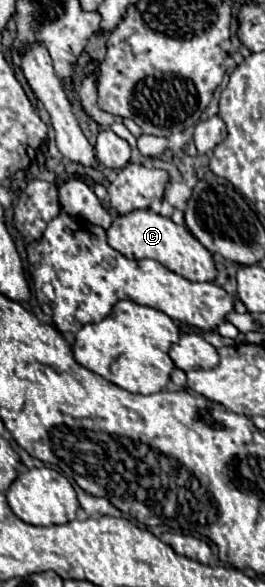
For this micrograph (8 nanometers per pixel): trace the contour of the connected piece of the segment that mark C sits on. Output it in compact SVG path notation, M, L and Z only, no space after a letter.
M136 210L126 216L114 218L114 222L106 234L108 234L108 244L124 256L128 256L130 248L132 248L132 256L136 260L152 258L152 260L160 262L164 268L168 268L188 280L214 282L214 278L216 278L216 264L214 264L212 254L190 234L190 230L186 226L174 224L170 218L164 218L152 210Z

